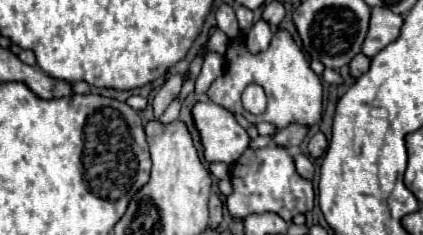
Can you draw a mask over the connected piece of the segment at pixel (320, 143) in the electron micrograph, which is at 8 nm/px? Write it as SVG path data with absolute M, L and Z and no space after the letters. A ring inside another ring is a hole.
M318 130L312 138L310 138L310 142L308 142L308 152L310 152L310 158L320 158L324 152L326 152L326 146L328 146L328 140L326 140L326 136Z

